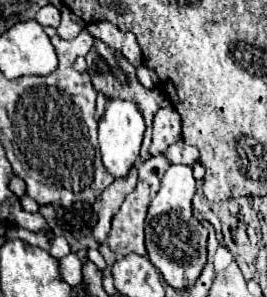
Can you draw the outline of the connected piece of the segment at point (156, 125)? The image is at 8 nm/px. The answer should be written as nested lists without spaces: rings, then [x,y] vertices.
[[[171,105],[161,107],[155,113],[153,121],[153,145],[151,145],[151,155],[163,153],[169,145],[177,143],[181,139],[181,119],[179,113]]]

